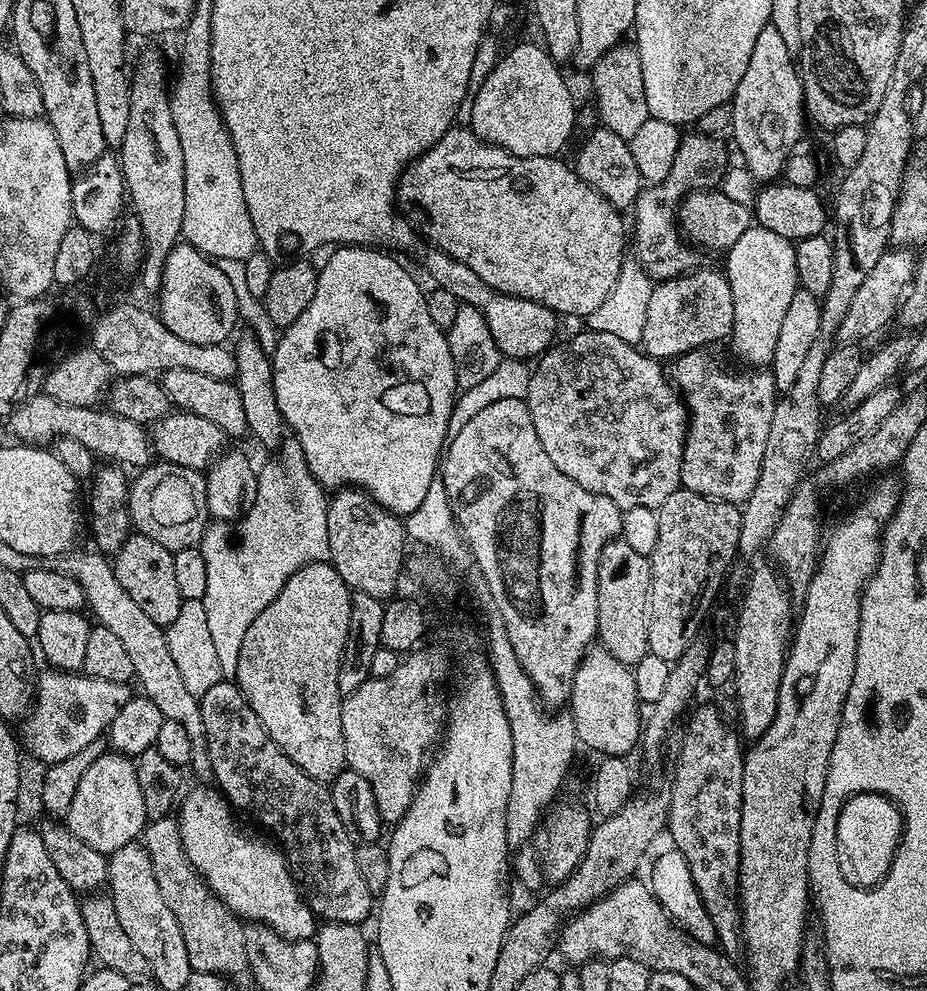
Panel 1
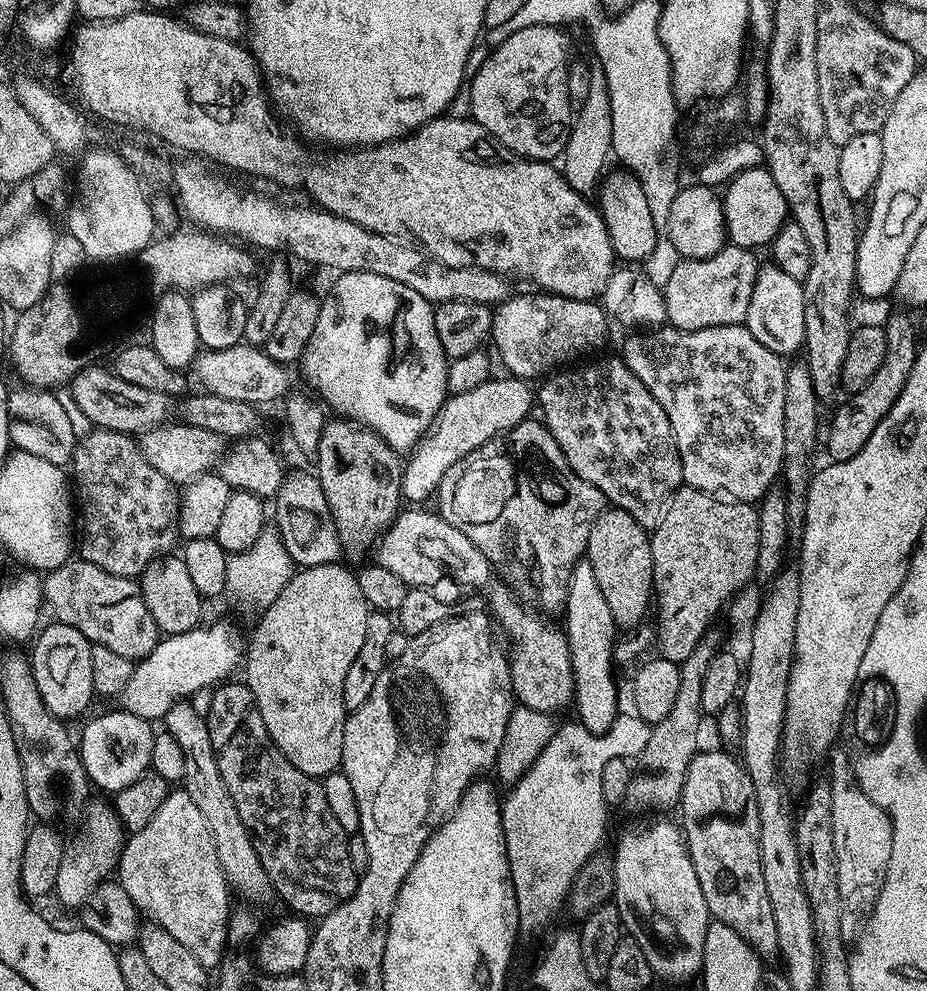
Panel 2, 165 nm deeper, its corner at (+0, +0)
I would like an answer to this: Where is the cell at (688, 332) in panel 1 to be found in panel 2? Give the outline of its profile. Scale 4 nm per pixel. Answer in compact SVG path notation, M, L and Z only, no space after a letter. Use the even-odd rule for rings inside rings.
M724 246L714 255L701 260L681 259L674 274L670 274L670 282L666 282L666 286L662 289L667 323L673 324L671 326L673 329L682 332L693 332L710 326L744 324L758 273L758 263L756 264L756 260L752 256L755 255L747 248Z

